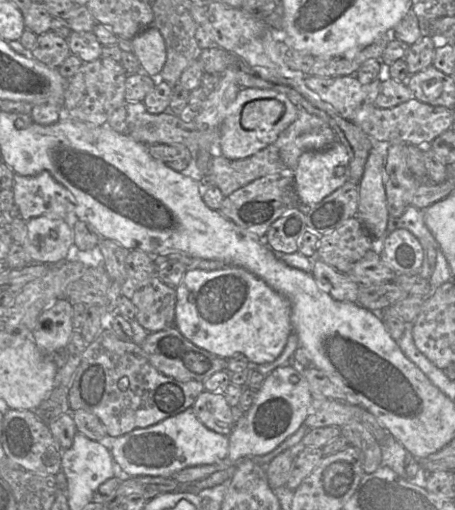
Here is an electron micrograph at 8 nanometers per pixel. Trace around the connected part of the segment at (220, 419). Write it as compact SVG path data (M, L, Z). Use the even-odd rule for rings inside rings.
M204 390L193 405L196 417L210 430L230 436L233 430L232 410L225 395Z

